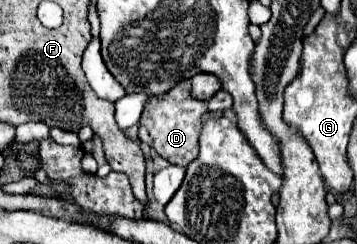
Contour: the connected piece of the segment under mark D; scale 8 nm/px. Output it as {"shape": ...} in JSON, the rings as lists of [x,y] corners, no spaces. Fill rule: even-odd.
{"shape":[[[183,79],[173,89],[163,95],[151,97],[145,103],[141,121],[139,121],[139,141],[155,149],[163,159],[173,165],[189,165],[199,155],[199,131],[201,117],[207,113],[205,101],[191,97],[191,81]]]}

